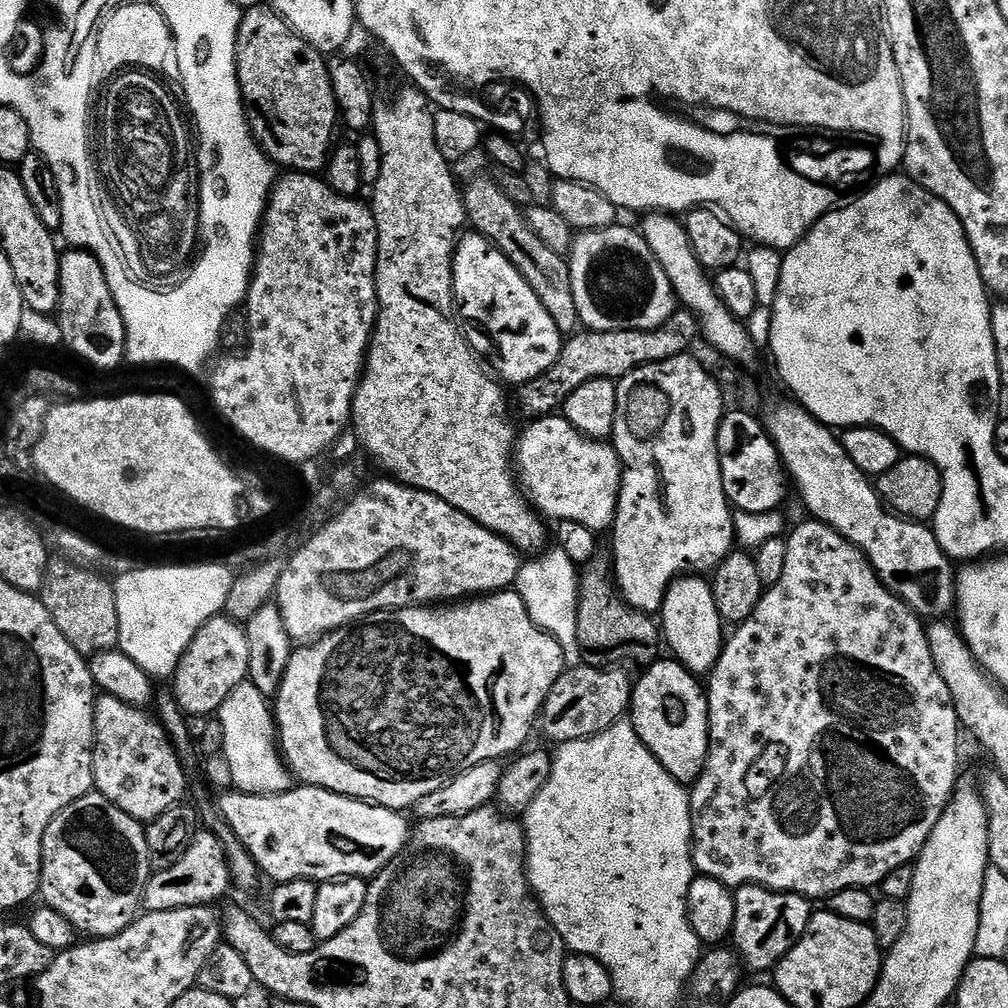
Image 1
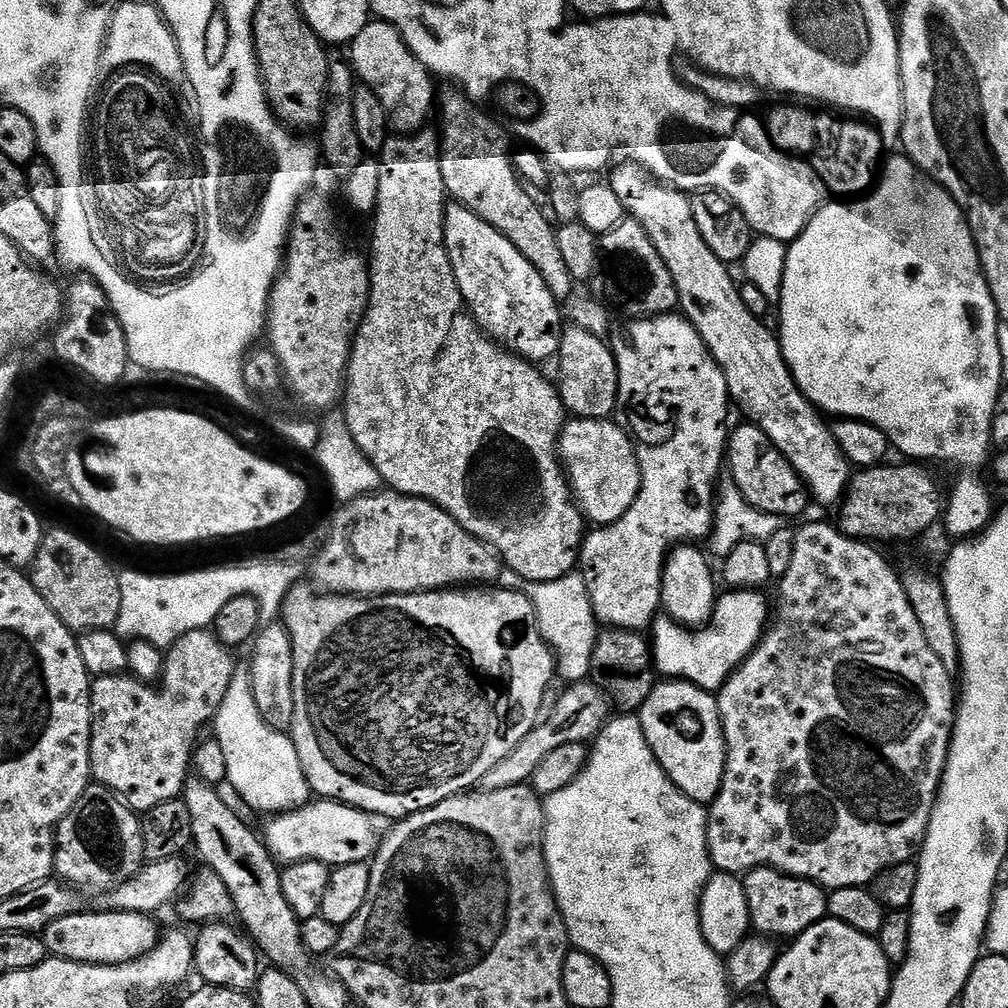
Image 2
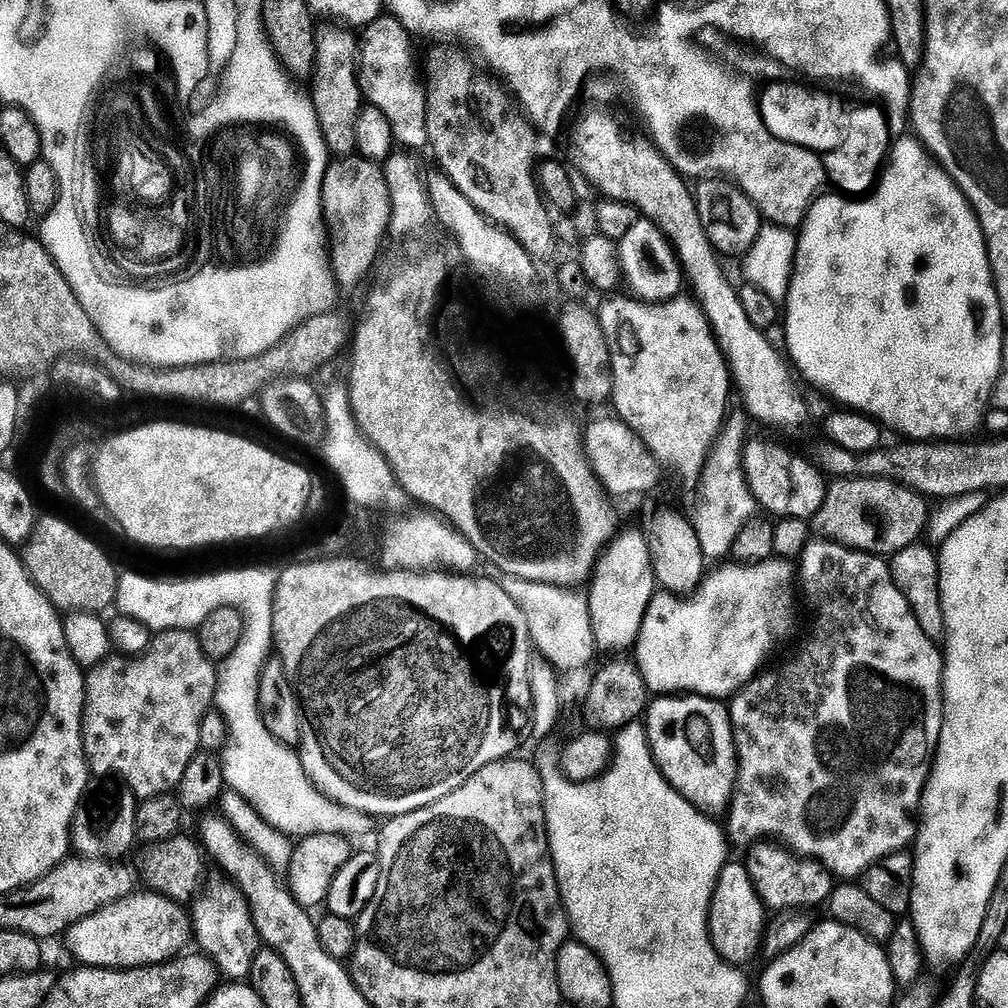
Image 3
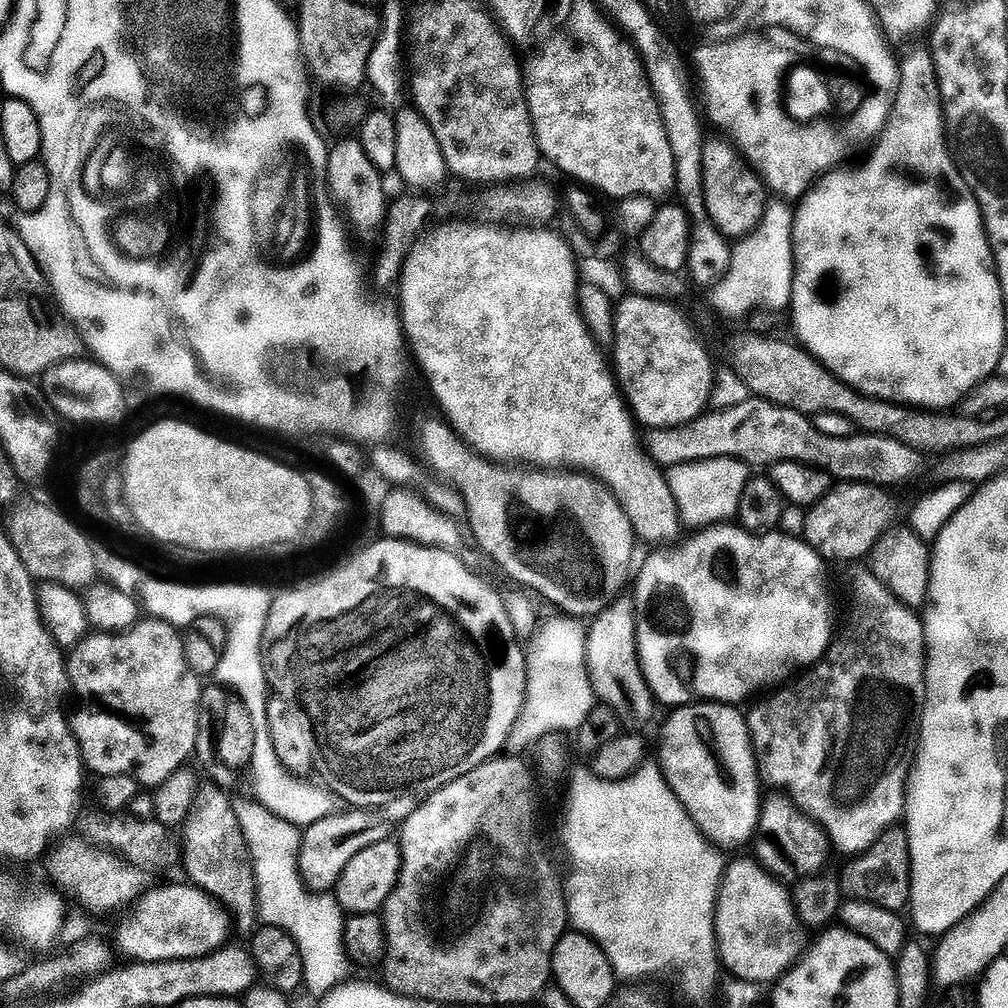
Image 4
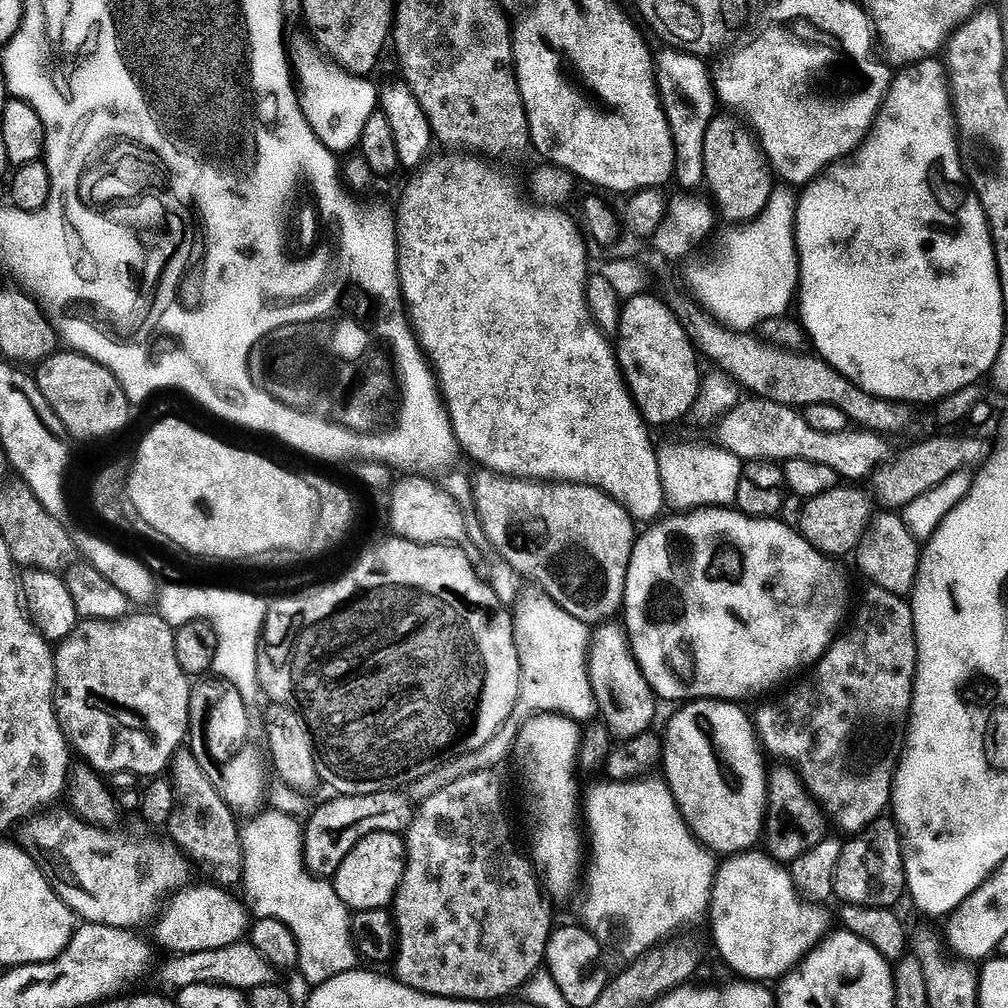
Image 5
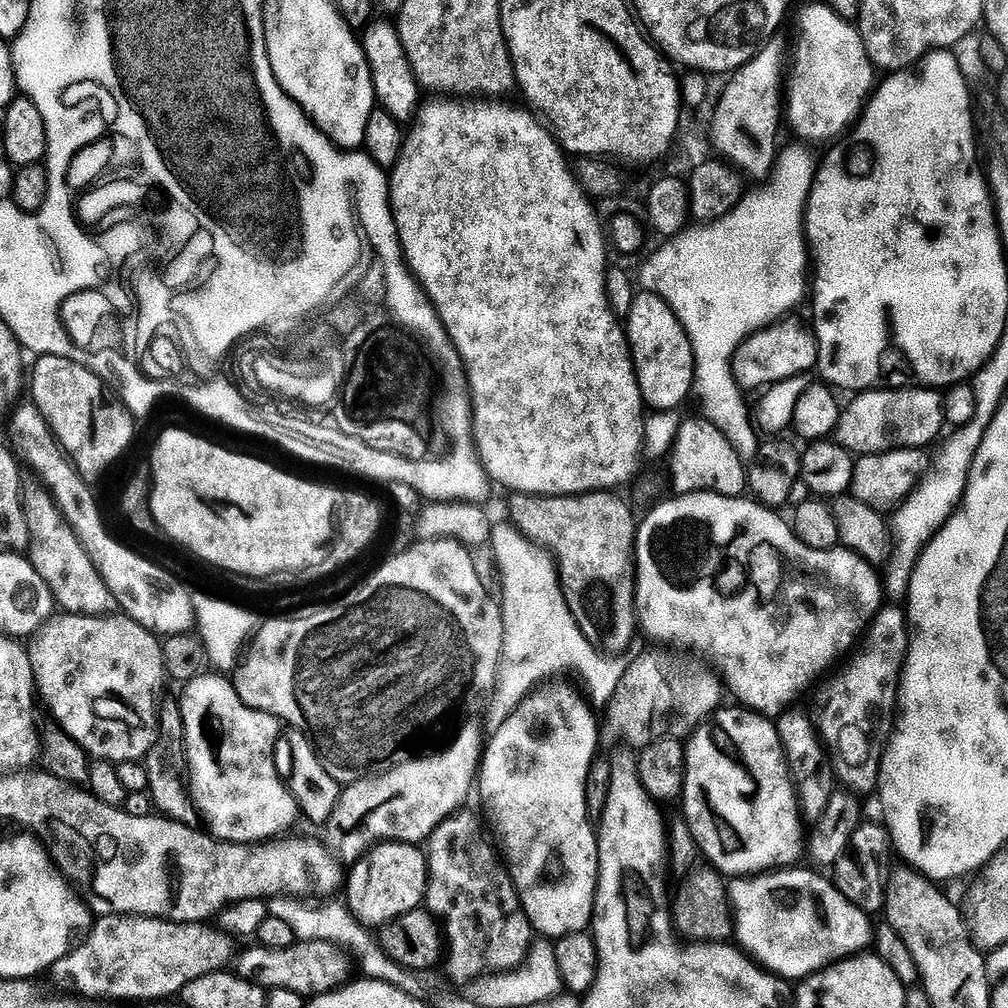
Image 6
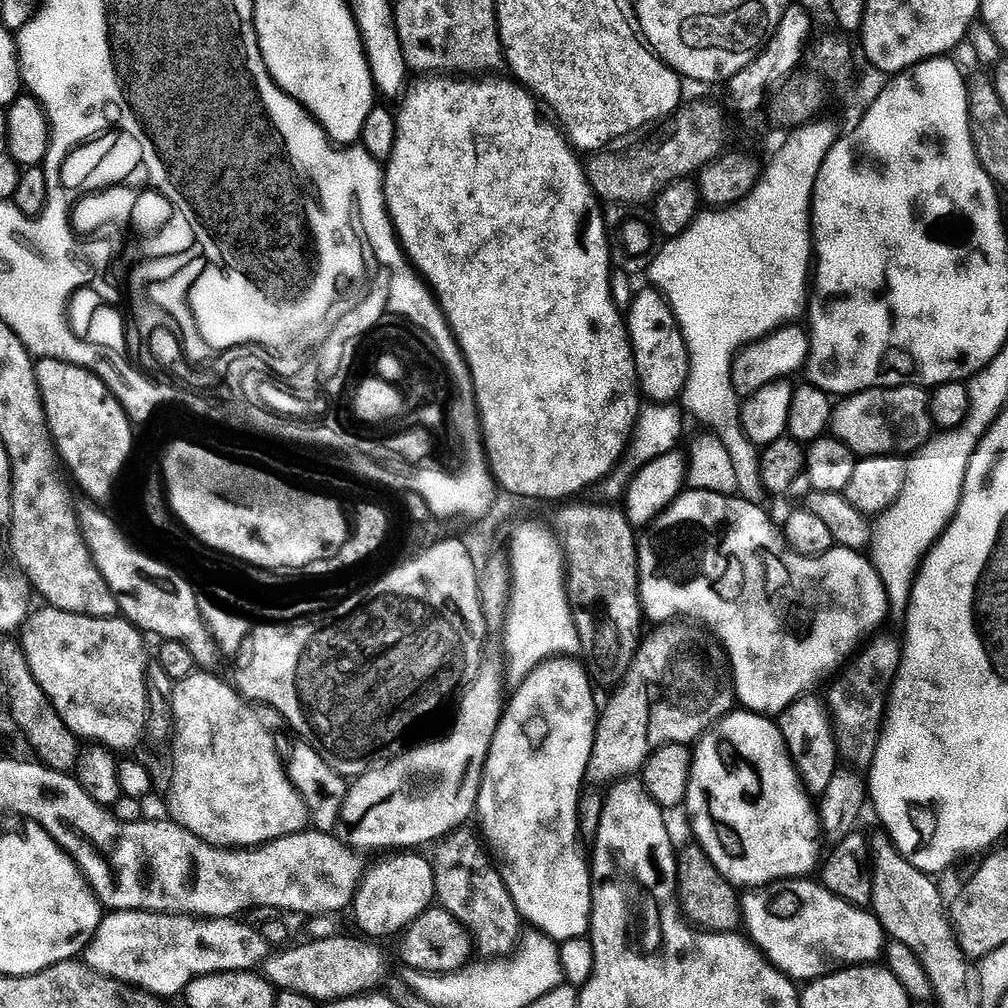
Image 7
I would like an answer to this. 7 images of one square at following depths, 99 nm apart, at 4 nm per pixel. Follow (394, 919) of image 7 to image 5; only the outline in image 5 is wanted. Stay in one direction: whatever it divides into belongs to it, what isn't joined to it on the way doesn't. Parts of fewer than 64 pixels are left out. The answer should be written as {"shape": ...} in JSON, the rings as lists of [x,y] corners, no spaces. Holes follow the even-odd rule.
{"shape":[[[375,832],[362,838],[362,842],[358,842],[358,846],[346,854],[340,869],[336,871],[334,885],[342,902],[353,913],[370,912],[375,908],[387,909],[400,891],[407,869],[405,837],[394,832]]]}

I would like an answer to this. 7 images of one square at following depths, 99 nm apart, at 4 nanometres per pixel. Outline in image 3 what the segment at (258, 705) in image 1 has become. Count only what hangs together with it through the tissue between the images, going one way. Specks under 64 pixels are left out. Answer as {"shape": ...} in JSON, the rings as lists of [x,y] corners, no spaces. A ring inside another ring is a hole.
{"shape":[[[238,648],[240,652],[234,650],[234,654],[230,654],[227,660],[223,661],[222,667],[218,672],[218,683],[216,685],[216,699],[214,701],[215,711],[221,712],[224,715],[224,720],[228,723],[228,732],[232,735],[232,740],[236,745],[232,748],[232,756],[224,756],[222,763],[224,768],[224,783],[231,791],[241,795],[246,802],[256,811],[262,819],[269,824],[270,827],[276,828],[278,831],[284,833],[289,838],[303,838],[306,836],[343,836],[345,838],[353,838],[352,836],[364,836],[372,828],[372,820],[364,812],[359,812],[356,808],[347,808],[344,804],[335,804],[332,800],[327,800],[318,789],[312,785],[312,780],[308,777],[308,772],[304,769],[304,764],[295,756],[293,749],[286,744],[279,744],[274,737],[270,734],[270,730],[266,730],[266,726],[262,722],[260,717],[260,707],[258,706],[258,696],[248,696],[248,676],[252,676],[252,672],[256,672],[256,664],[260,663],[260,660],[256,660],[256,652],[252,652],[252,656],[248,656],[248,652],[244,652],[244,648]]]}

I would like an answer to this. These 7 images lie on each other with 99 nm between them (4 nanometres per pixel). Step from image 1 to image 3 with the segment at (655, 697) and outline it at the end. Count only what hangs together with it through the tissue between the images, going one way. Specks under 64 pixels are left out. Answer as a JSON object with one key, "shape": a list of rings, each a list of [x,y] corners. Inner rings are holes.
{"shape":[[[664,694],[653,699],[646,709],[648,745],[660,767],[660,773],[669,784],[682,793],[691,804],[705,814],[723,813],[731,805],[736,791],[736,737],[732,735],[732,718],[727,707],[719,699],[695,694]]]}

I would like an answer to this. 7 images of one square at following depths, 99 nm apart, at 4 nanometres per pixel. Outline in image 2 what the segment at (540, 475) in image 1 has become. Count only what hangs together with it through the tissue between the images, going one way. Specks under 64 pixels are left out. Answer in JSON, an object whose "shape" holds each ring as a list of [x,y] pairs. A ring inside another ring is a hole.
{"shape":[[[610,418],[569,419],[558,433],[558,459],[566,473],[575,503],[580,503],[581,510],[594,522],[593,525],[612,524],[633,505],[641,488],[640,463],[637,462],[635,443],[617,421],[614,423]]]}

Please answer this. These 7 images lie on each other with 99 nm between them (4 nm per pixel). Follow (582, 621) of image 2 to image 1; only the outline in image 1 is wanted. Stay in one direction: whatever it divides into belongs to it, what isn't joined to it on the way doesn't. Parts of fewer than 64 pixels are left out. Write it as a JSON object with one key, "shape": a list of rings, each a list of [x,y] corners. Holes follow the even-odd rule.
{"shape":[[[562,548],[548,553],[545,558],[523,563],[514,585],[515,591],[523,598],[523,604],[531,620],[550,633],[563,648],[564,665],[567,669],[578,668],[584,660],[577,630],[577,602],[580,596],[580,572]]]}

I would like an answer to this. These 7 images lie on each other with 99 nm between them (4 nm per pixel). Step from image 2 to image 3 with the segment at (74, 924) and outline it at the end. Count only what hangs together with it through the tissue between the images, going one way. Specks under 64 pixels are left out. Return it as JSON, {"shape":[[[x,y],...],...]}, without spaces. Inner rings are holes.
{"shape":[[[153,892],[133,893],[126,899],[120,899],[106,907],[98,910],[95,914],[87,916],[68,929],[66,941],[68,940],[73,954],[85,967],[93,968],[141,968],[146,965],[164,963],[173,959],[183,948],[187,938],[190,938],[190,920],[184,913],[180,912],[168,896],[161,896]]]}

